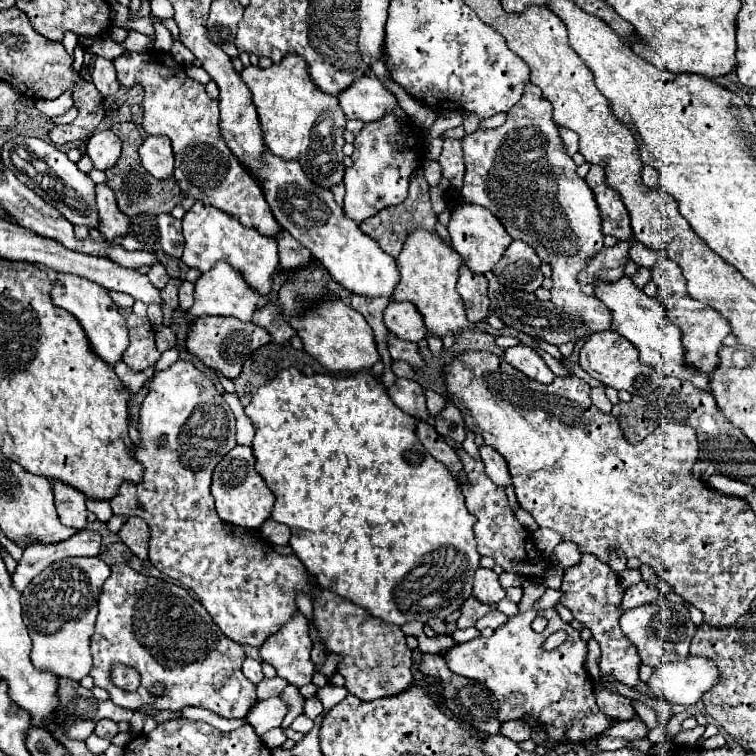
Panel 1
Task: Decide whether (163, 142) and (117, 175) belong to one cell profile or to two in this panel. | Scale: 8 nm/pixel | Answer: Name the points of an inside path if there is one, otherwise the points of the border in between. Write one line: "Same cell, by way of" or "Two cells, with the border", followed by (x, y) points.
Two cells, with the border (144, 140), (143, 144), (139, 147), (139, 155), (143, 167), (145, 167), (145, 169), (147, 169), (147, 171), (157, 179), (165, 180), (174, 177)

